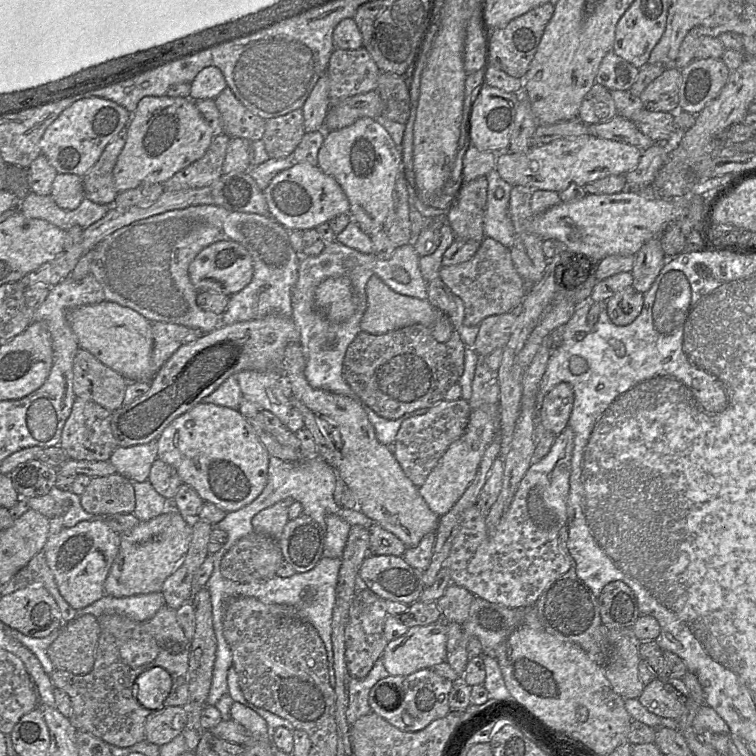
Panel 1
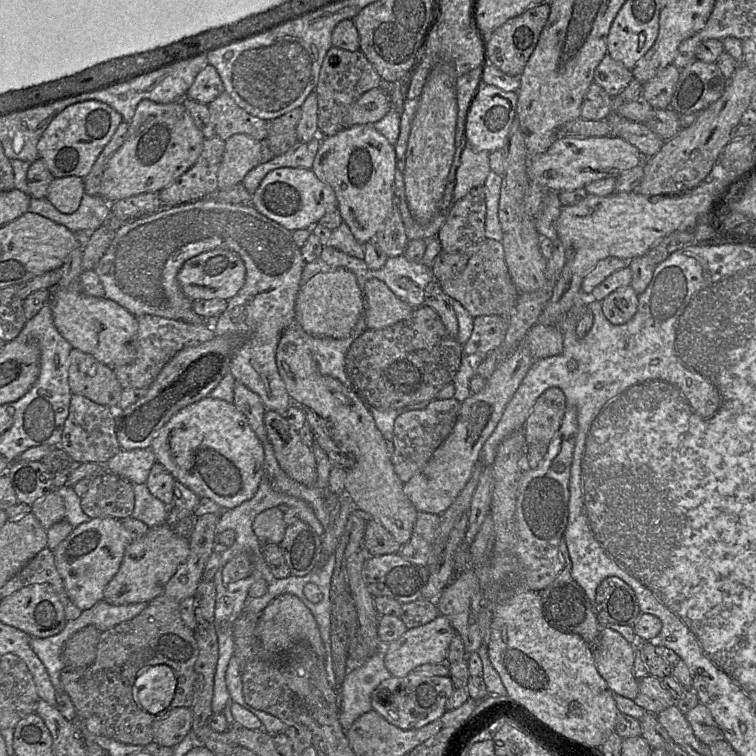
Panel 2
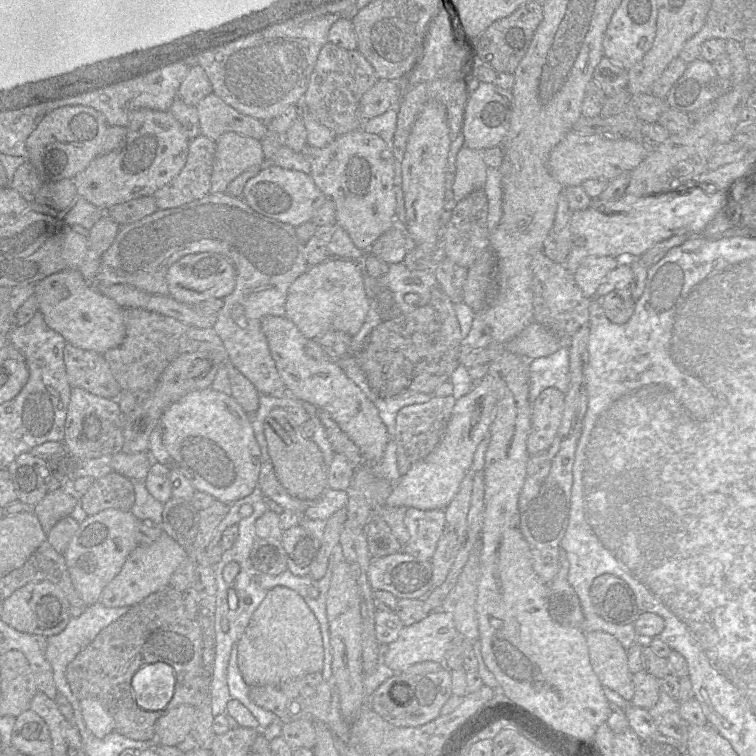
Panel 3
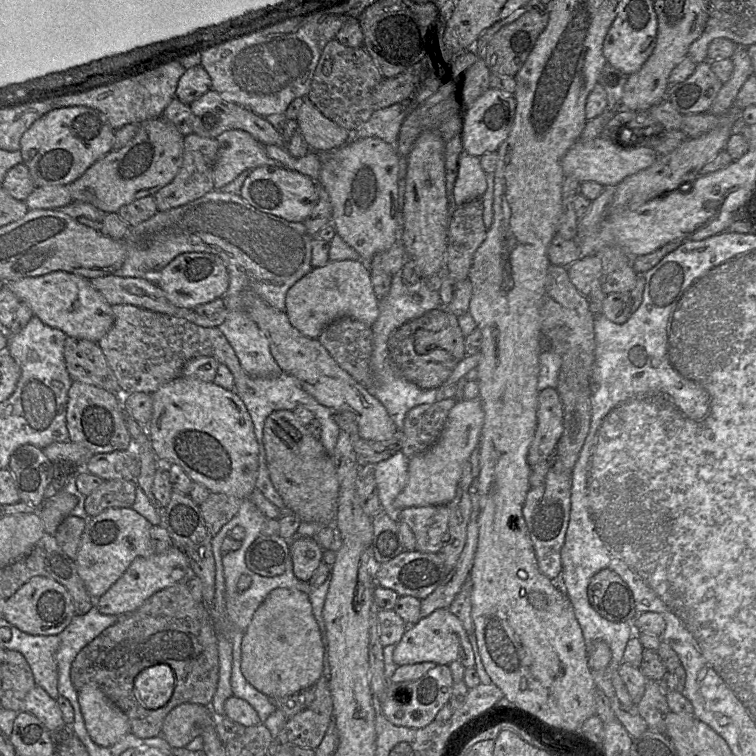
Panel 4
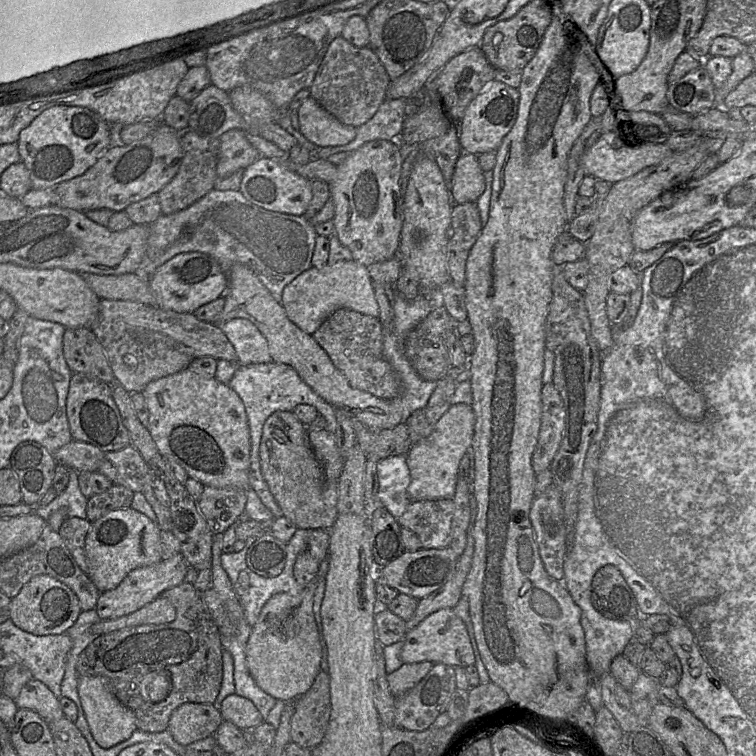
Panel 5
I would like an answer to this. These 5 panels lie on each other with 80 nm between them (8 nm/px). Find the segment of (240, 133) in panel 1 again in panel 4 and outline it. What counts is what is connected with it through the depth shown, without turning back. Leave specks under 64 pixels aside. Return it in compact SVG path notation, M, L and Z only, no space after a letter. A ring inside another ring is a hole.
M211 90L190 105L194 116L193 133L202 137L216 139L228 130L242 130L249 133L263 145L285 146L281 134L264 118L247 108L224 100L216 91Z

